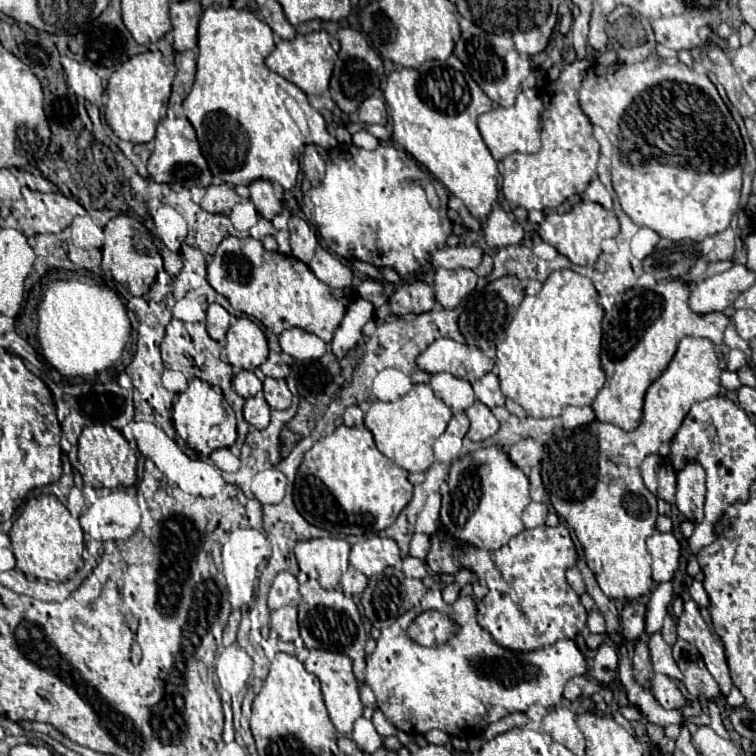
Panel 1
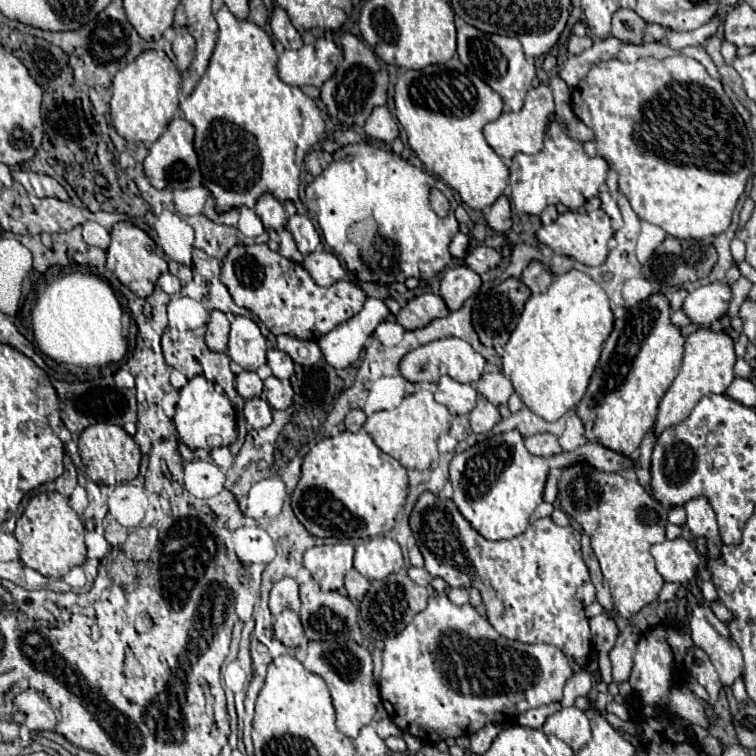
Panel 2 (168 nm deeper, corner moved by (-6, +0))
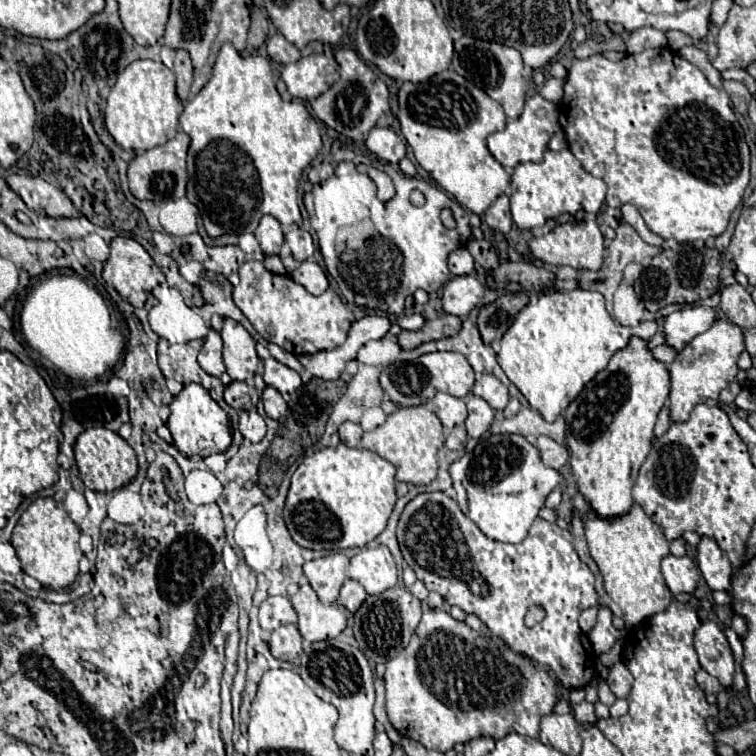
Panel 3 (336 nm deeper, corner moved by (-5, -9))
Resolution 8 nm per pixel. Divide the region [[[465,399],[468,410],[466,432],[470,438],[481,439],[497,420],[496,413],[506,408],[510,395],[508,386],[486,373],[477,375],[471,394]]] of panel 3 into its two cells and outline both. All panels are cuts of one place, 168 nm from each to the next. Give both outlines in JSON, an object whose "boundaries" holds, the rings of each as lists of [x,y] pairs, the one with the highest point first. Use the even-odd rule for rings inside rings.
{"boundaries":[[[[487,373],[477,375],[471,394],[483,398],[496,413],[501,413],[510,399],[508,386],[505,386],[494,375]]],[[[469,394],[465,399],[468,410],[466,432],[470,438],[481,439],[485,432],[490,430],[491,425],[494,425],[498,416],[483,398]]]]}

